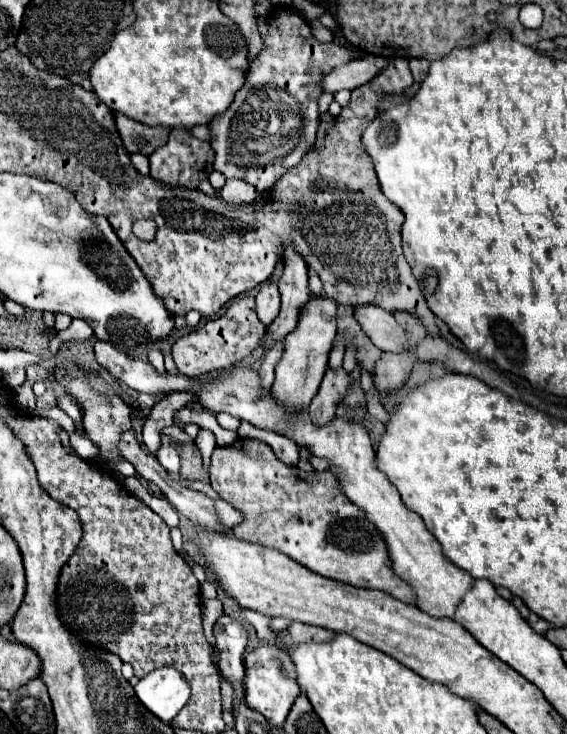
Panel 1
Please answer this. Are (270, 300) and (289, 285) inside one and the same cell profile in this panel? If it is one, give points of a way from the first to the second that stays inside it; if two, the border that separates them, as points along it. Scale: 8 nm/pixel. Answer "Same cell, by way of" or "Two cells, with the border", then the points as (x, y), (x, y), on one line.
Two cells, with the border (266, 327), (268, 327), (268, 325), (271, 325), (272, 321), (275, 321), (276, 317), (278, 317), (278, 315), (280, 314), (281, 295), (277, 284)

